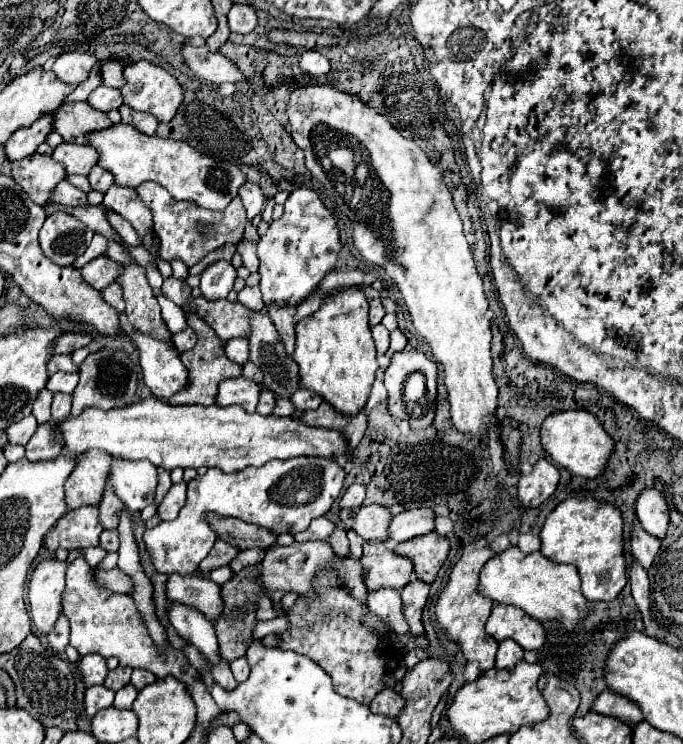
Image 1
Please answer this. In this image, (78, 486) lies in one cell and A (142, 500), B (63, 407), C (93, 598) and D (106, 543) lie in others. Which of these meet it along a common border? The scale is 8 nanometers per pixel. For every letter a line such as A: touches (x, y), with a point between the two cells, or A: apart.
A: touches (107, 471)
B: apart
C: apart
D: apart

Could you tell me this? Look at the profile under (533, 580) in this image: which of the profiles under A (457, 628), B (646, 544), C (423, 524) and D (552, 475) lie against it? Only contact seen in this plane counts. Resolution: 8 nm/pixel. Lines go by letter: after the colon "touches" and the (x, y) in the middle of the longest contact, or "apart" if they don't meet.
A: touches (478, 582)
B: apart
C: apart
D: apart

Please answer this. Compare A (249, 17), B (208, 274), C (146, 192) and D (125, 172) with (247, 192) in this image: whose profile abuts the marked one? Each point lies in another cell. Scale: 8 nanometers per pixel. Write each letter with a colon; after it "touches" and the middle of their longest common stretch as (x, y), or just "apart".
A: apart
B: apart
C: touches (243, 206)
D: touches (240, 186)

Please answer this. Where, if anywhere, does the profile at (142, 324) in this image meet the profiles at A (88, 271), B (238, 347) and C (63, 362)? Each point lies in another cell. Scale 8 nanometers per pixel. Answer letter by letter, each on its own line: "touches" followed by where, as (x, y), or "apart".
A: touches (119, 273)
B: apart
C: apart

